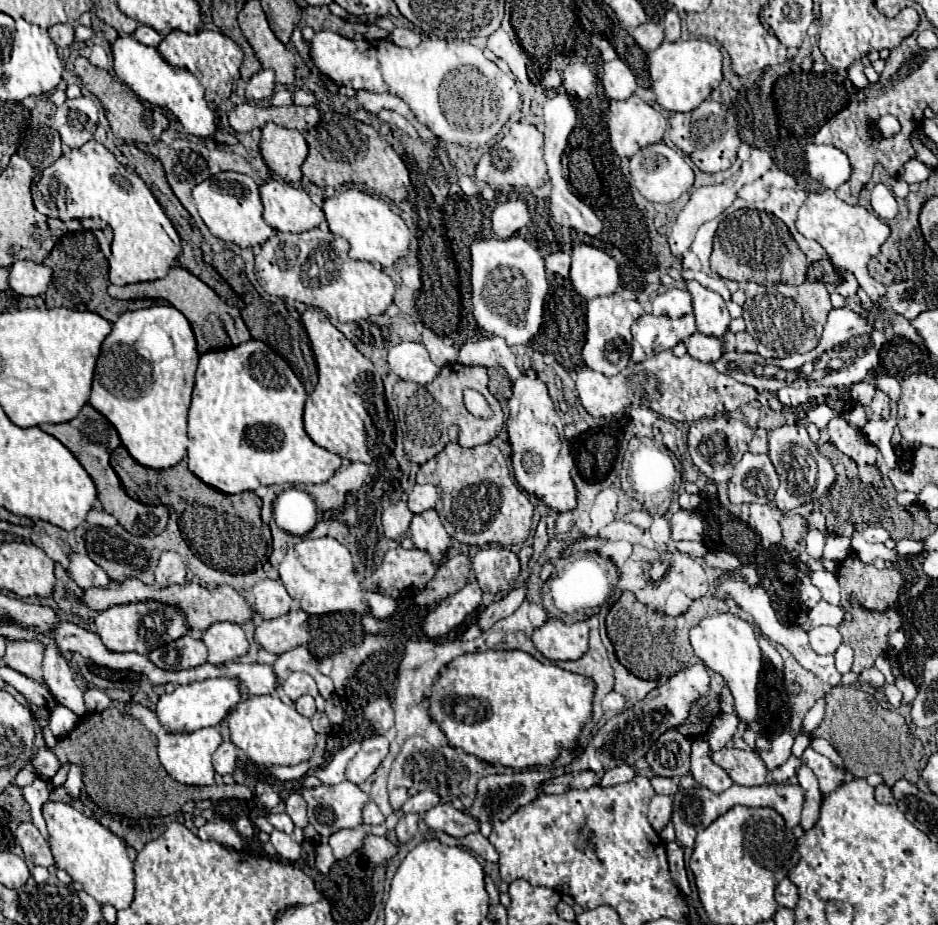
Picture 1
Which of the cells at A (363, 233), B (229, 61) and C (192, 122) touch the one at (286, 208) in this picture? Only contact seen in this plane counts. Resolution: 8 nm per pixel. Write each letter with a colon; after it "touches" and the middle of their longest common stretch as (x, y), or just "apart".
A: touches (322, 210)
B: apart
C: apart

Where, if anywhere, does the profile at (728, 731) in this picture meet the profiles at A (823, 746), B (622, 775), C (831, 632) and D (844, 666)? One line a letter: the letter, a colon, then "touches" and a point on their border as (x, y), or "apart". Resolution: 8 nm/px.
A: apart
B: apart
C: apart
D: apart

